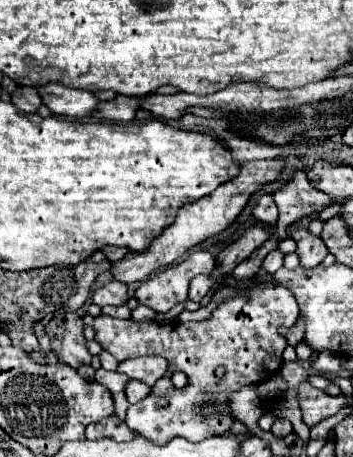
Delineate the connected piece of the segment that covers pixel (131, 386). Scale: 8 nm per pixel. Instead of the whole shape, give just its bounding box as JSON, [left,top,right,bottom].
[126,381,148,403]

